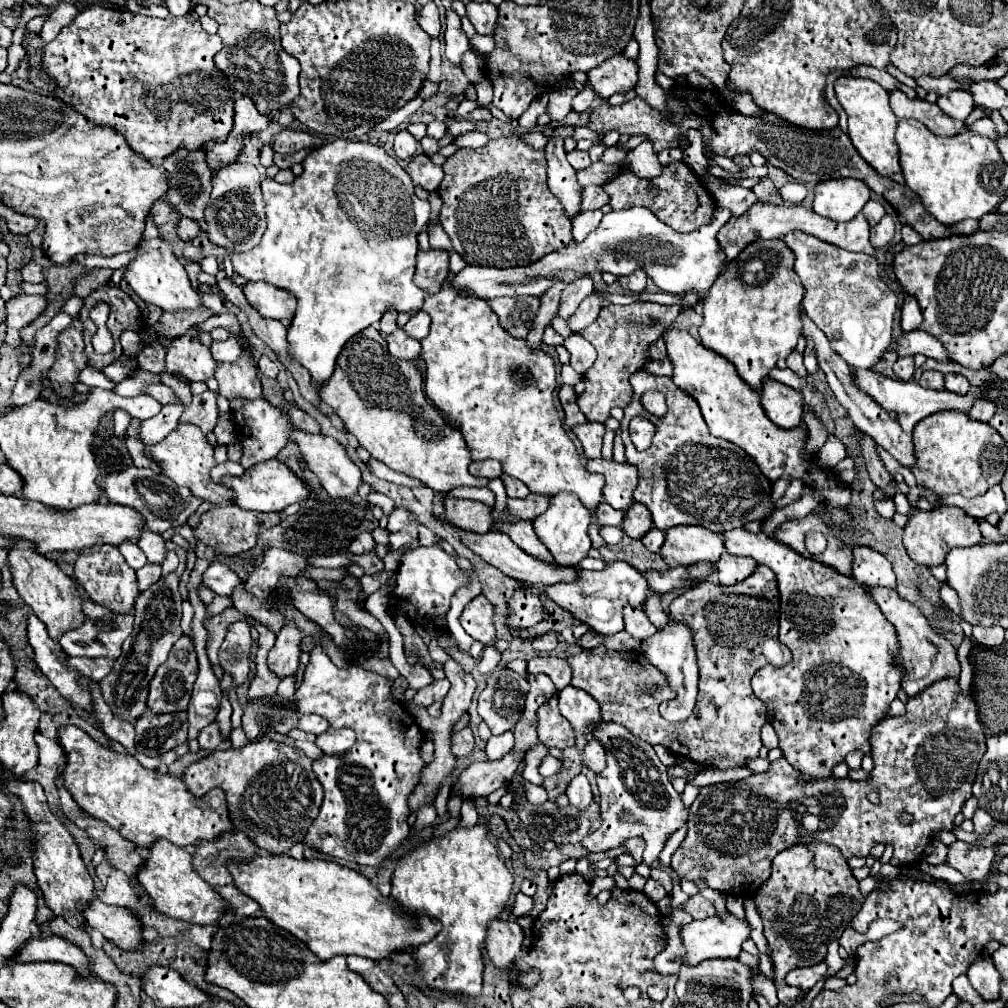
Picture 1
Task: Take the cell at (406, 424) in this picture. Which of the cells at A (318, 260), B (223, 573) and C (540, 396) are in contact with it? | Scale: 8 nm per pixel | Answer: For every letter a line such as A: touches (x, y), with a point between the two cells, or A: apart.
A: touches (340, 355)
B: apart
C: touches (430, 401)

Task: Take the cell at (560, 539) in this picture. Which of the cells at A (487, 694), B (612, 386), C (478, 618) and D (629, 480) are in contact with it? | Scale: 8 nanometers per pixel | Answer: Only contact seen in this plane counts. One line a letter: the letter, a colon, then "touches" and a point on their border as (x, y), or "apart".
A: apart
B: apart
C: apart
D: apart

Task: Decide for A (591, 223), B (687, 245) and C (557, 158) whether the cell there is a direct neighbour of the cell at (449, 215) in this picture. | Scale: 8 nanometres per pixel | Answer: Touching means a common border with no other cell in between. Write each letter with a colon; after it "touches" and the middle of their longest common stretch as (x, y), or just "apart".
A: touches (571, 230)
B: touches (521, 265)
C: touches (549, 188)

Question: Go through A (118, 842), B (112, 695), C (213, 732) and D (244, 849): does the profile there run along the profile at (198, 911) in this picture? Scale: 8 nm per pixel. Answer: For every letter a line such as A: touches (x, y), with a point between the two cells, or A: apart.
A: touches (137, 869)
B: apart
C: apart
D: touches (199, 875)

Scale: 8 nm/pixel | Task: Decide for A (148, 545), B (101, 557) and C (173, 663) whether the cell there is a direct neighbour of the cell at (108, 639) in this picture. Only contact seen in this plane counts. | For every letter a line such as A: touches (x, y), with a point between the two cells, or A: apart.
A: apart
B: touches (107, 607)
C: apart

